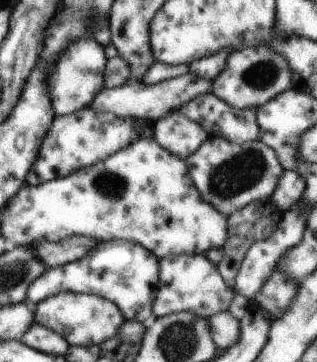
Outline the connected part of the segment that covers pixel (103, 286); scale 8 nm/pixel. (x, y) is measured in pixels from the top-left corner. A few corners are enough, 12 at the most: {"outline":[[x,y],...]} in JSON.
{"outline":[[102,241],[46,271],[32,307],[60,292],[99,295],[126,320],[149,322],[159,258],[140,244]]}

